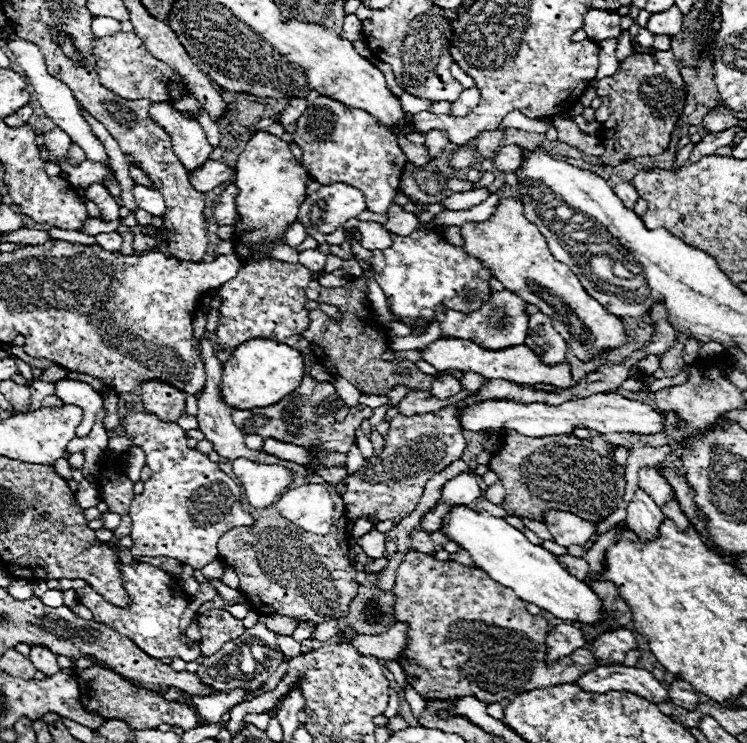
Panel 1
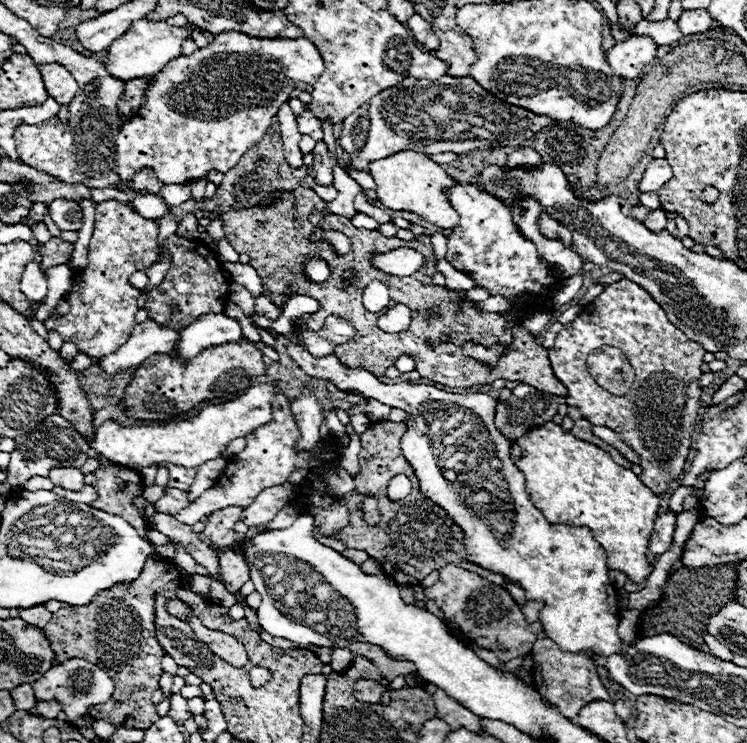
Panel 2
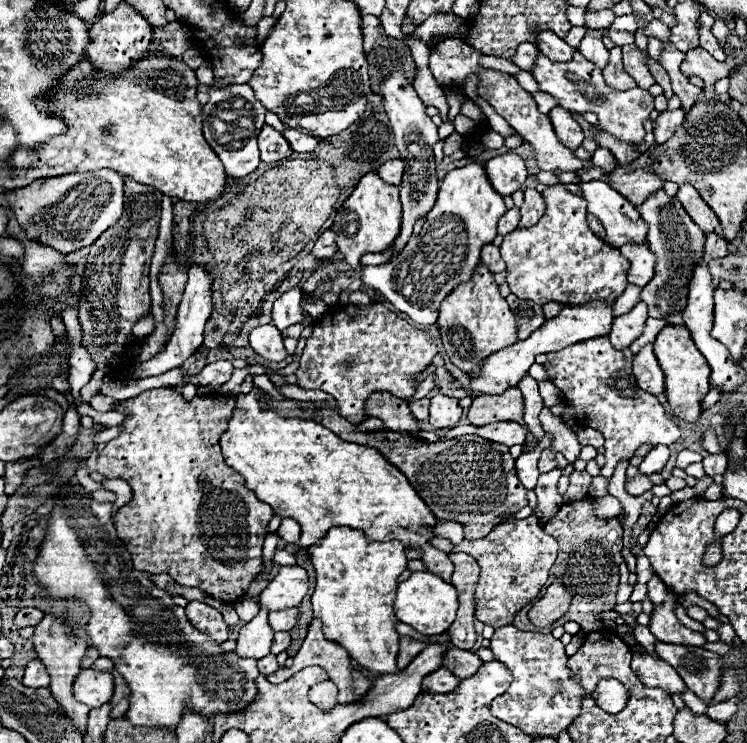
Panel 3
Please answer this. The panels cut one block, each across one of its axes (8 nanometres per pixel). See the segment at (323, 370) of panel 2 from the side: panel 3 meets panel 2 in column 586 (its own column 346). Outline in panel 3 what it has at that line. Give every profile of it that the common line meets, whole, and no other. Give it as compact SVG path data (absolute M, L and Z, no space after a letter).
M332 528L318 546L308 548L316 570L316 588L312 594L314 616L322 620L324 636L344 646L350 658L372 676L400 672L396 668L400 634L396 632L394 596L396 578L408 564L404 552L406 548L398 540L366 544L364 534L350 528Z

